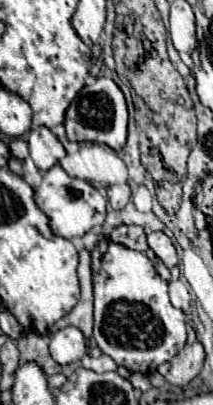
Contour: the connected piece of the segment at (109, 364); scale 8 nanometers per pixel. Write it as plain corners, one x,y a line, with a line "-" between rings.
86,354
80,362
82,362
84,368
90,368
90,370
94,370
94,372
108,372
108,370
116,370
116,368
118,368
116,362
114,362
110,356
106,356
106,354
102,354
102,356
98,356
98,358
92,358
92,356

